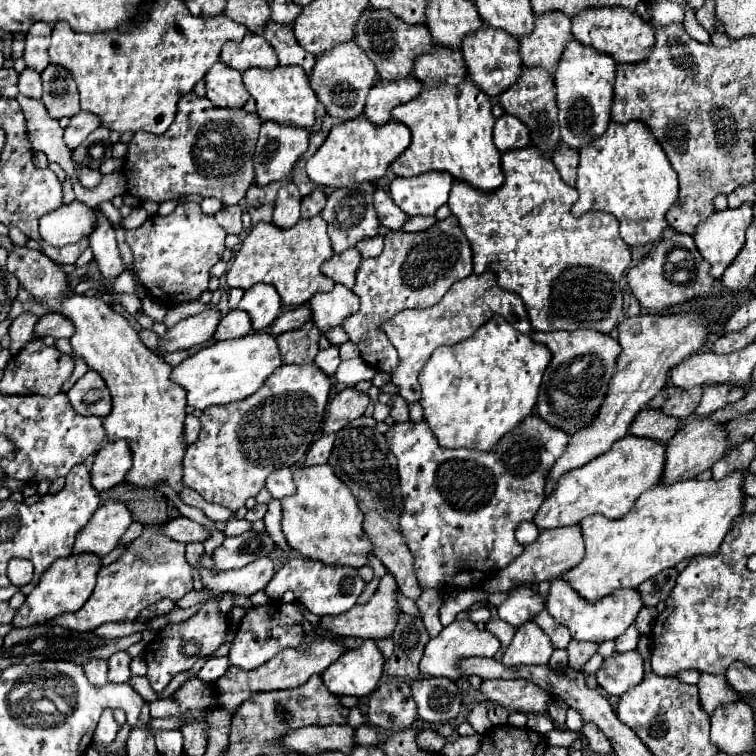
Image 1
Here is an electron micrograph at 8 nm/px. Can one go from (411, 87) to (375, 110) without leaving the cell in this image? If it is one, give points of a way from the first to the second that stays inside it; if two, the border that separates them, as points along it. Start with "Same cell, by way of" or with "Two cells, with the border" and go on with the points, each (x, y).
Same cell, by way of (391, 95)

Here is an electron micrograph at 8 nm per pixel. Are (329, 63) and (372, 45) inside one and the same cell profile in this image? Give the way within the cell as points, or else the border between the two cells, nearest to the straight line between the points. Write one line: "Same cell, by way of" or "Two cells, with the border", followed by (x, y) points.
Two cells, with the border (354, 39), (354, 42), (360, 45), (360, 48), (364, 50), (368, 58), (374, 63), (379, 79)

